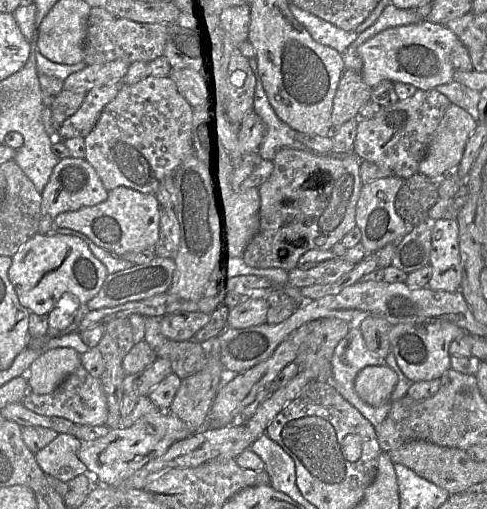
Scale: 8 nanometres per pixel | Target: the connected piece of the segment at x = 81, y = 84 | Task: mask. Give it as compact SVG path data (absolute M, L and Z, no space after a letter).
M121 60L102 65L87 65L85 69L70 74L63 81L63 89L86 95L96 87L122 83L127 69L128 64Z

